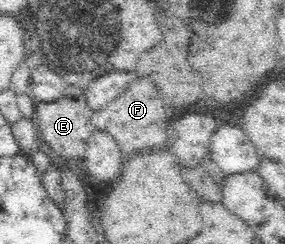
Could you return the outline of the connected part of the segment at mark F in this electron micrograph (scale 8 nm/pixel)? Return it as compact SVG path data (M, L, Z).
M142 77L134 81L118 99L114 99L108 107L96 111L90 119L90 123L100 131L110 133L118 145L120 151L142 151L146 147L160 147L164 145L168 133L168 119L164 115L164 101L158 93L158 87L152 79Z

